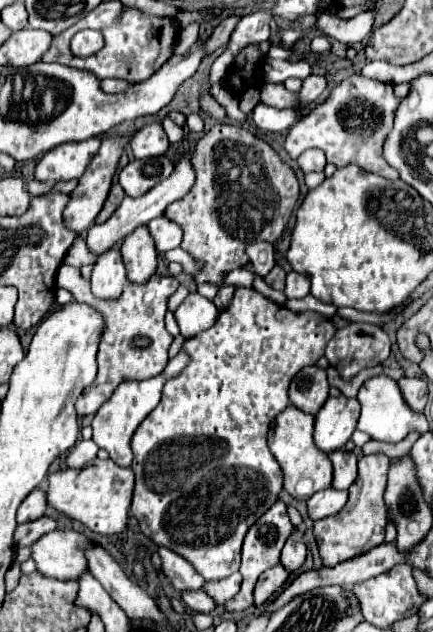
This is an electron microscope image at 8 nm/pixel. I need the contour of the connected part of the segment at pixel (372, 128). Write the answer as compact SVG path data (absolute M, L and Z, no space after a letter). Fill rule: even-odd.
M351 75L335 89L331 89L321 103L317 103L301 121L291 127L285 139L285 149L293 159L297 159L305 149L319 147L321 151L325 151L327 163L333 163L337 167L355 163L361 169L385 179L399 179L399 173L381 157L381 145L385 135L393 127L393 113L397 105L399 99L395 99L391 83Z

